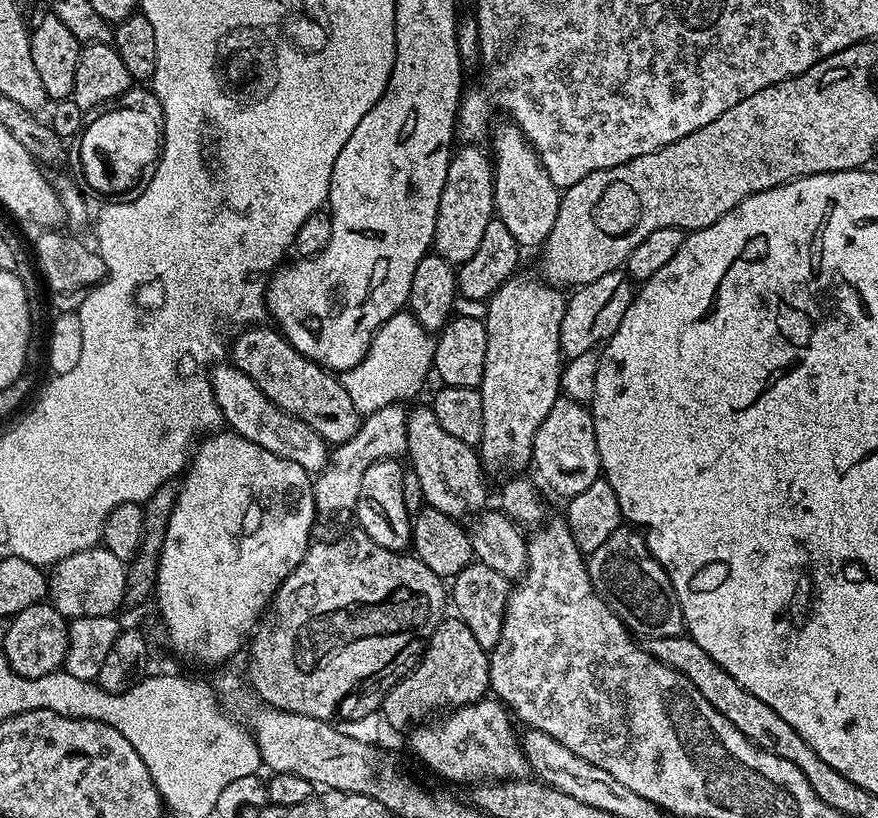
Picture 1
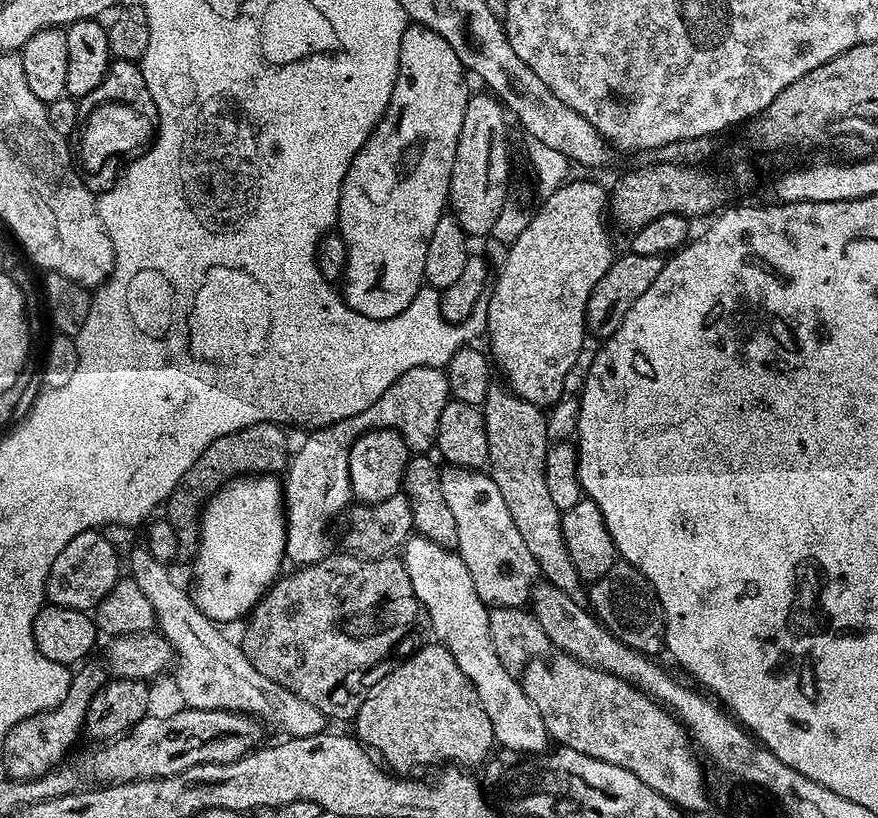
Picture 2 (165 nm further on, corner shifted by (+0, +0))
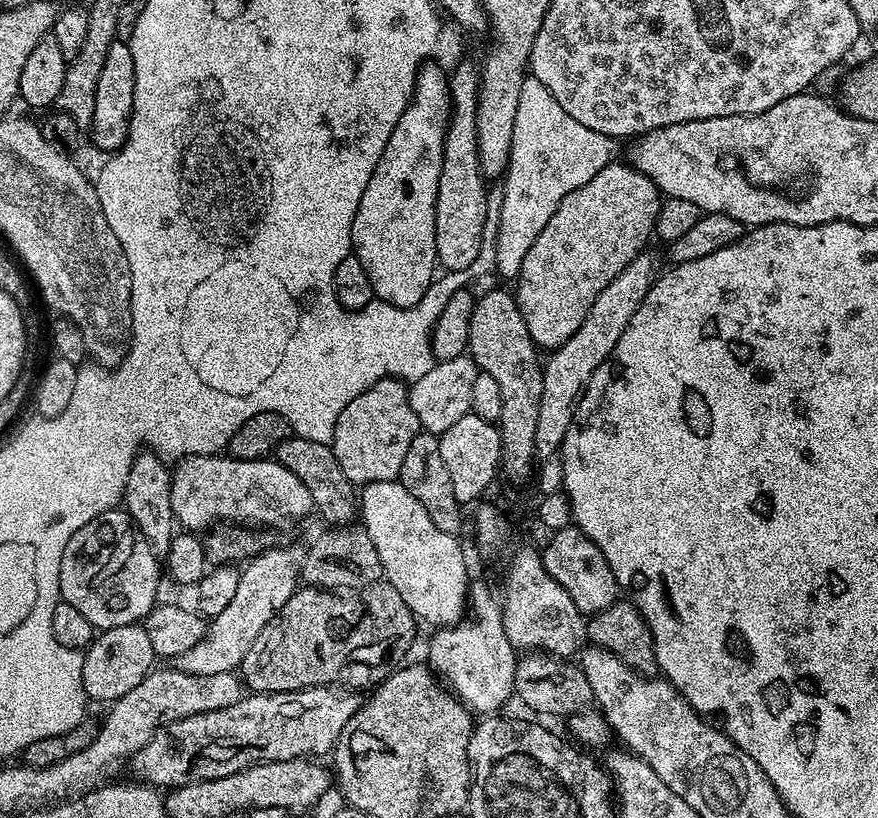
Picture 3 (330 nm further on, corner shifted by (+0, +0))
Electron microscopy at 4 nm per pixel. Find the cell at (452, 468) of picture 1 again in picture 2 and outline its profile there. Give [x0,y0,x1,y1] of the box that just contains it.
[441,467,541,608]

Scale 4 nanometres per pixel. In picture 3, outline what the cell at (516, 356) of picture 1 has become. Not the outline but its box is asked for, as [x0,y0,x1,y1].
[514,162,662,350]

